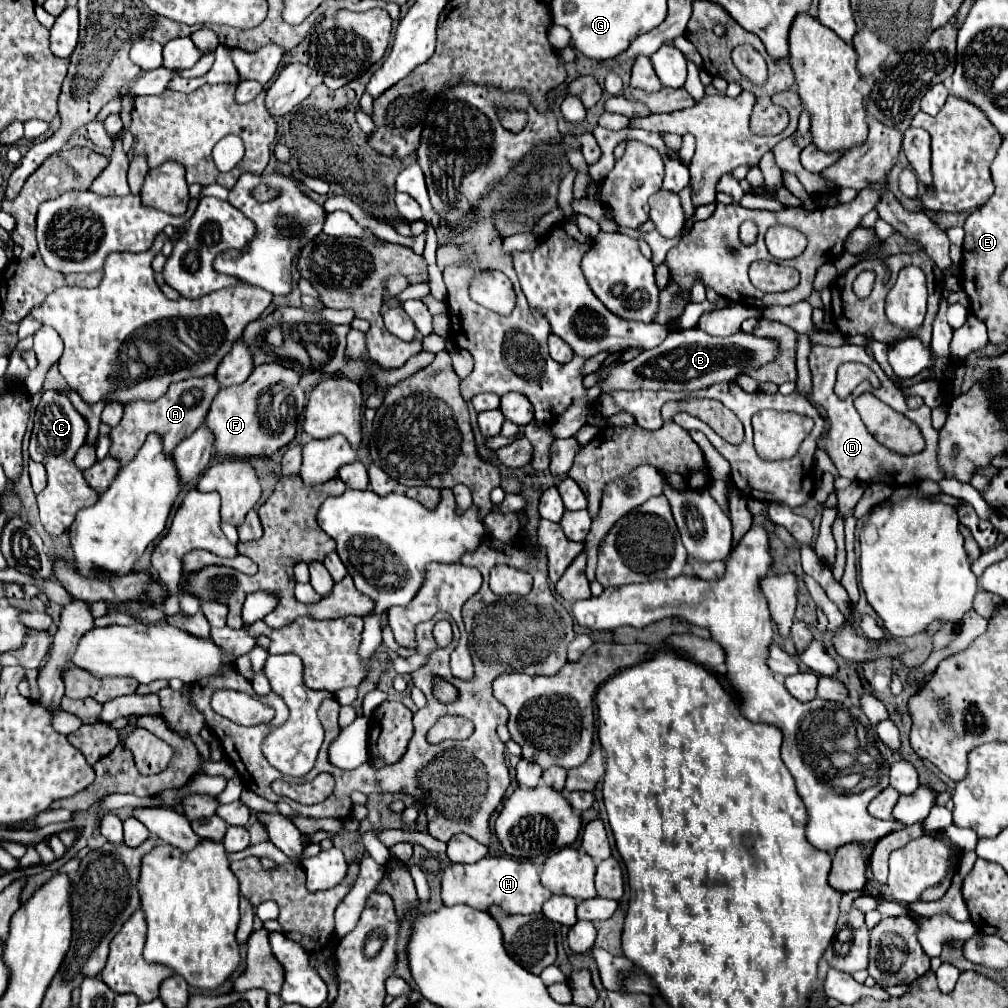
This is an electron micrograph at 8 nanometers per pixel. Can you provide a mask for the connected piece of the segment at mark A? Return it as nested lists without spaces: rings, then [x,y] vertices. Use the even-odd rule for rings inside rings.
[[[208,374],[202,378],[188,378],[182,382],[174,382],[172,386],[168,386],[166,394],[162,394],[160,400],[154,400],[154,402],[136,400],[136,402],[126,404],[120,424],[114,426],[110,432],[110,436],[112,436],[110,456],[118,458],[124,466],[126,462],[130,462],[136,456],[136,452],[140,450],[140,446],[144,444],[144,440],[150,432],[160,434],[164,438],[164,450],[172,452],[188,434],[192,434],[204,422],[218,390],[220,390],[220,384],[216,382],[214,374]]]

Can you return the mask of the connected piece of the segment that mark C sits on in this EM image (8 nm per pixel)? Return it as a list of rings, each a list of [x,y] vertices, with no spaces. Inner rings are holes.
[[[48,390],[42,394],[42,400],[36,408],[34,430],[30,438],[30,458],[46,466],[48,486],[38,494],[38,508],[42,526],[50,536],[60,536],[70,528],[74,516],[80,508],[92,506],[98,500],[98,492],[92,492],[88,482],[84,480],[82,470],[74,464],[74,456],[82,444],[86,444],[88,424],[70,404],[68,396],[56,390]]]

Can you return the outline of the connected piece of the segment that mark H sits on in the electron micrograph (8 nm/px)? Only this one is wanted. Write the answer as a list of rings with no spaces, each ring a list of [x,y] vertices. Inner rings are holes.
[[[486,856],[476,864],[450,864],[442,870],[442,902],[444,906],[468,904],[486,910],[498,904],[508,914],[538,914],[542,904],[552,896],[542,884],[538,868],[530,860],[514,860],[504,856]]]

